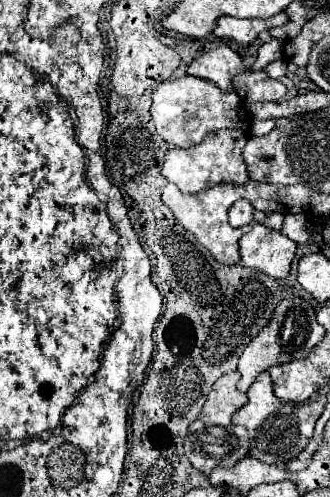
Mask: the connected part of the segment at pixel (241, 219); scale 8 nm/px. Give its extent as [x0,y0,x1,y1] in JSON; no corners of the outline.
[230,201,254,227]

